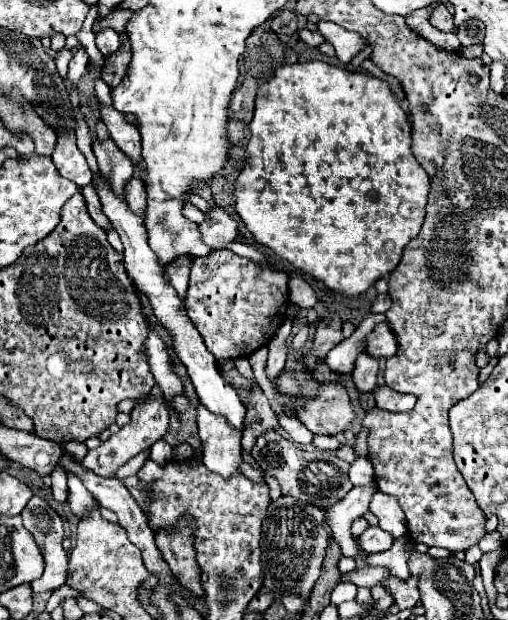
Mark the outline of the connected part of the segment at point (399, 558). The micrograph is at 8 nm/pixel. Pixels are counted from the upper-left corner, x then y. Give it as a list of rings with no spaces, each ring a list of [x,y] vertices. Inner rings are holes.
[[[406,535],[400,537],[400,539],[396,539],[394,545],[392,545],[386,553],[366,555],[366,559],[364,559],[366,567],[386,567],[386,571],[388,571],[390,575],[396,575],[396,577],[400,577],[400,579],[410,577],[410,571],[408,571],[406,561],[408,561],[410,553],[414,551],[414,547],[412,547],[412,549],[406,549],[404,543],[406,543]]]

